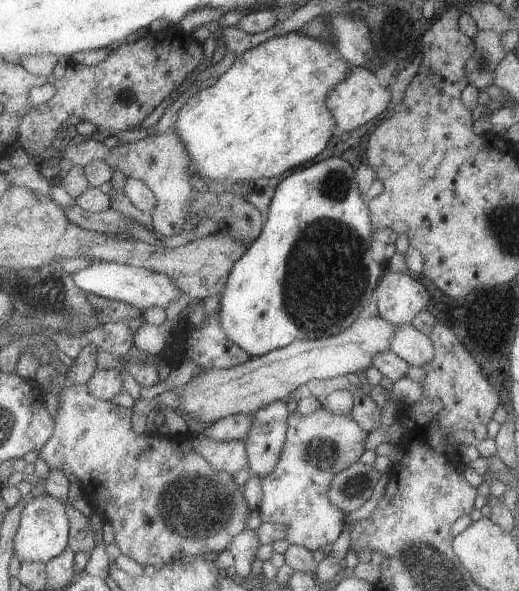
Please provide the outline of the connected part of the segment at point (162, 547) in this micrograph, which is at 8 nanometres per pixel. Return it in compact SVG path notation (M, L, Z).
M75 385L72 387L62 388L59 392L59 408L57 410L56 429L49 442L42 448L39 456L45 460L50 468L59 468L68 476L70 473L76 474L76 478L81 486L91 486L93 482L93 508L97 512L103 512L107 524L110 524L114 530L114 543L121 550L123 555L127 555L143 567L153 565L157 570L161 570L169 563L183 558L185 556L199 556L209 554L209 552L223 552L229 550L233 539L247 529L247 518L251 508L248 505L243 488L237 484L234 475L225 471L216 471L213 465L201 454L197 452L194 442L192 441L193 434L185 438L185 433L177 433L176 435L167 434L166 437L160 436L158 432L145 432L139 434L135 432L131 418L133 418L133 410L124 408L123 406L115 405L110 401L102 401L96 396L93 396L88 391L88 385Z

